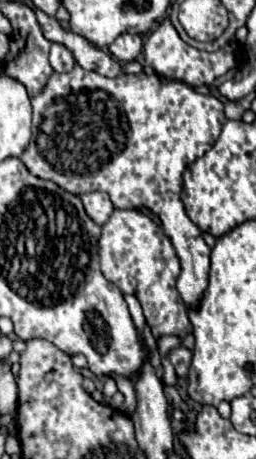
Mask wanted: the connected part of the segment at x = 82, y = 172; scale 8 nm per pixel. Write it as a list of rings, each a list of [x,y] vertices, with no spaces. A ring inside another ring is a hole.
[[[79,64],[73,68],[73,72],[65,72],[65,74],[51,74],[47,86],[43,88],[43,92],[39,96],[35,96],[31,100],[33,104],[33,138],[31,138],[31,144],[29,148],[23,152],[21,160],[23,164],[27,166],[27,170],[37,176],[37,178],[43,178],[43,180],[51,180],[55,182],[57,186],[61,186],[63,190],[71,192],[71,194],[85,194],[85,192],[107,192],[111,196],[111,202],[115,208],[119,210],[125,210],[125,208],[149,208],[153,214],[157,214],[161,218],[161,224],[163,224],[163,230],[165,234],[171,238],[173,242],[173,248],[181,260],[181,274],[177,278],[177,290],[183,298],[183,302],[187,306],[193,306],[197,304],[197,300],[201,298],[201,292],[205,292],[207,284],[209,284],[209,256],[211,256],[211,248],[203,242],[201,238],[201,230],[187,218],[185,214],[185,208],[183,208],[183,202],[181,202],[181,176],[183,176],[183,170],[187,168],[187,164],[191,164],[193,160],[201,158],[217,140],[217,136],[221,134],[221,128],[223,124],[227,122],[227,116],[225,116],[225,104],[213,96],[213,94],[201,94],[193,88],[189,88],[185,82],[181,80],[175,80],[175,78],[165,78],[165,76],[159,76],[155,72],[147,74],[147,72],[139,72],[139,74],[131,74],[131,76],[117,76],[117,78],[107,78],[107,76],[101,76],[97,72],[89,72],[89,70],[83,70]]]

